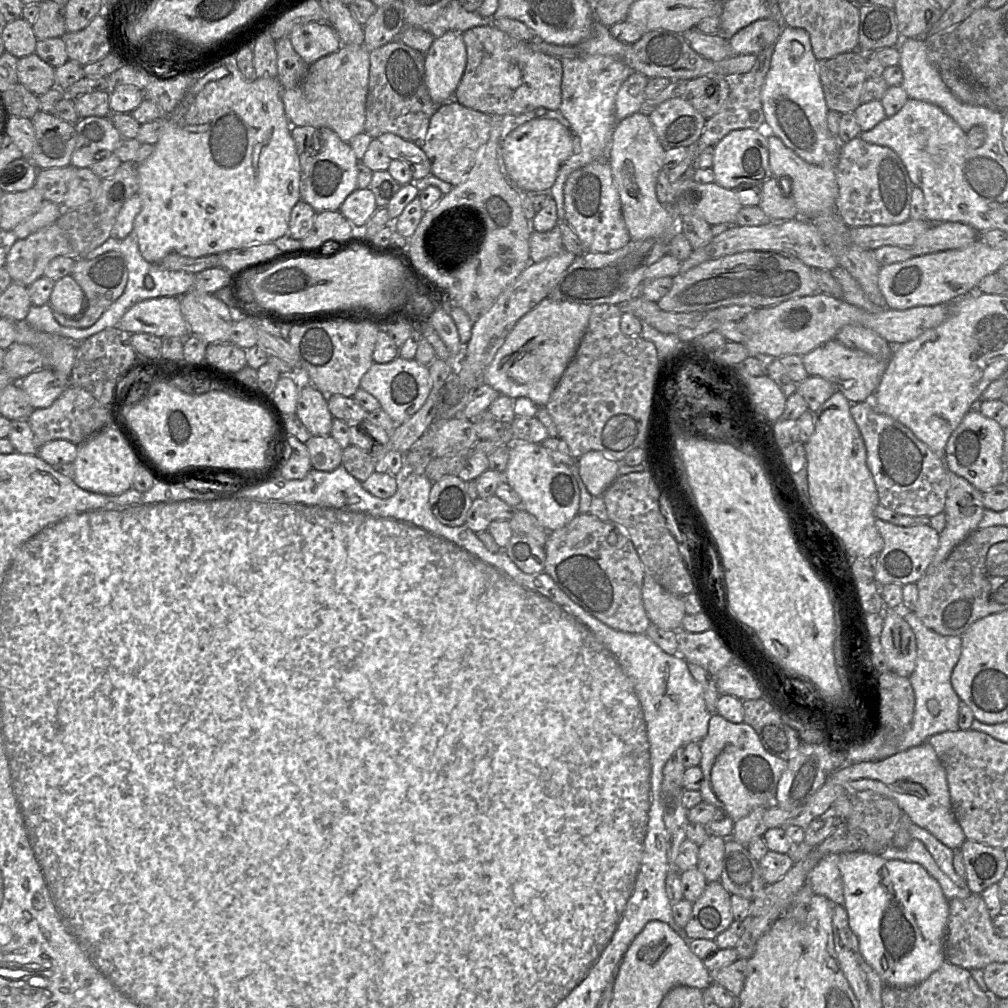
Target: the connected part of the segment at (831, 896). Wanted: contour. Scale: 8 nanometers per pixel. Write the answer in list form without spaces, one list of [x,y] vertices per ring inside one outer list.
[[[829,854],[822,858],[806,877],[816,895],[822,895],[834,904],[844,906],[843,882],[838,868],[839,854]]]

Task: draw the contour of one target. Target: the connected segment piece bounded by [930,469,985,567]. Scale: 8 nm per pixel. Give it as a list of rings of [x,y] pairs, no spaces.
[[[948,469],[947,476],[949,488],[944,508],[946,525],[939,533],[939,545],[930,567],[937,567],[958,544],[978,529],[985,509],[983,492]]]

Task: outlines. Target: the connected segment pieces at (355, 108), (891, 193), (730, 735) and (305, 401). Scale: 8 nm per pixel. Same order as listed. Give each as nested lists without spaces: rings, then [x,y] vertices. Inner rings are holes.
[[[342,44],[336,52],[320,58],[309,65],[304,80],[293,89],[284,89],[281,99],[285,114],[292,126],[323,127],[333,130],[339,138],[349,143],[357,134],[364,131],[366,120],[366,98],[369,84],[370,52],[363,45]]]
[[[859,136],[842,144],[836,165],[836,179],[839,187],[836,212],[848,227],[889,226],[902,224],[910,219],[914,185],[901,158],[891,148],[865,142]]]
[[[712,714],[706,736],[699,742],[703,773],[700,792],[703,801],[726,812],[733,821],[747,816],[759,806],[775,801],[777,785],[787,767],[787,761],[768,753],[756,731],[748,724],[729,722]]]
[[[302,382],[296,415],[311,436],[330,435],[333,416],[328,409],[327,396],[310,383]]]

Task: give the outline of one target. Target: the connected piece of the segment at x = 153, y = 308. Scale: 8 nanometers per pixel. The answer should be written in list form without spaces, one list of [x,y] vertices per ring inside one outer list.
[[[158,297],[134,304],[118,326],[130,334],[149,333],[160,338],[185,338],[189,325],[180,309],[180,297]]]

